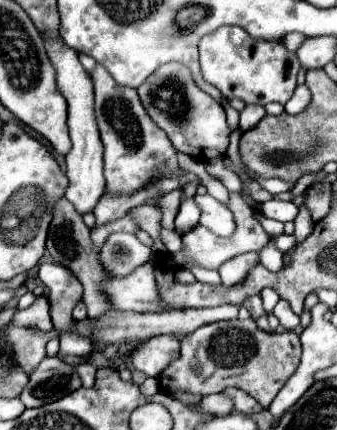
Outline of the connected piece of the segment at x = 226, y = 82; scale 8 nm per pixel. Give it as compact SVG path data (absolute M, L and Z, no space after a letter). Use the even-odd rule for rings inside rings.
M222 26L200 42L200 66L204 78L214 84L228 100L234 96L246 104L266 106L268 102L286 104L296 88L296 74L300 70L298 56L288 52L284 40L262 40L250 36L240 26Z

